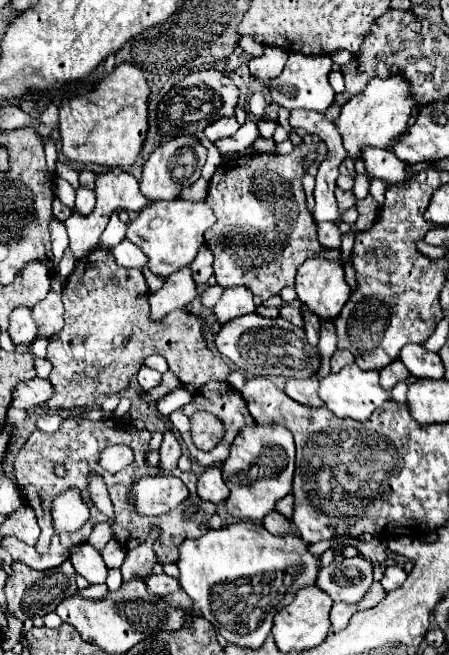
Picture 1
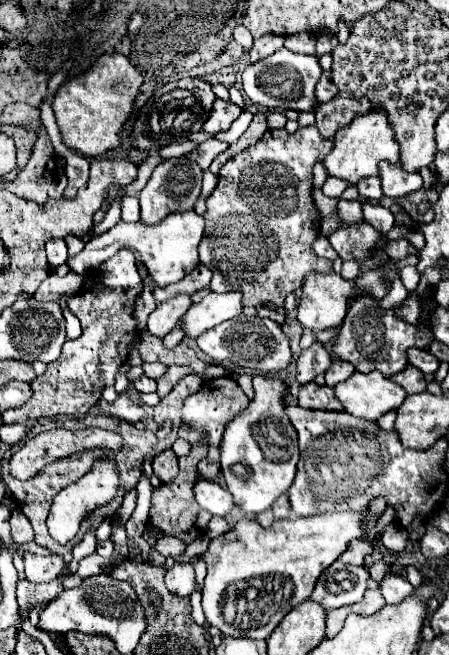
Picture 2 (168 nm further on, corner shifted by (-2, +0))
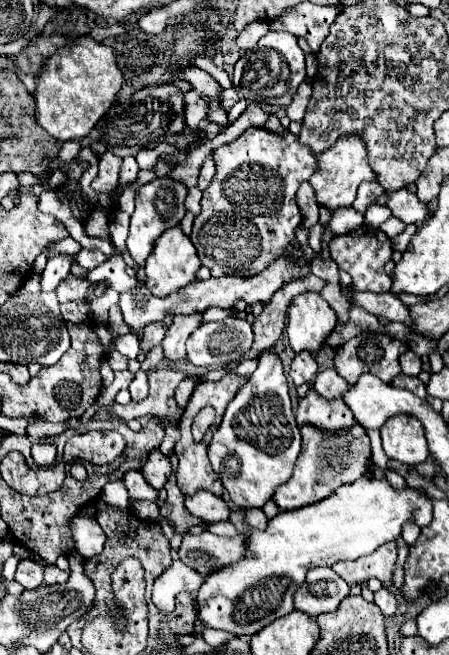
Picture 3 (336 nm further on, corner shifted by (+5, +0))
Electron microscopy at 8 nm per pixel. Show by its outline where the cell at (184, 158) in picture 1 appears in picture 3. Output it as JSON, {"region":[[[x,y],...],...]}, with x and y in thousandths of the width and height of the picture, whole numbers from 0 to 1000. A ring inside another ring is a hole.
{"region":[[[376,269],[367,272],[345,272],[301,293],[301,324],[292,330],[292,348],[287,348],[287,363],[283,363],[283,385],[292,394],[314,406],[323,394],[332,391],[345,366],[381,345],[394,345],[408,330],[412,330],[412,308],[416,302],[416,284],[399,275],[385,275]]]}

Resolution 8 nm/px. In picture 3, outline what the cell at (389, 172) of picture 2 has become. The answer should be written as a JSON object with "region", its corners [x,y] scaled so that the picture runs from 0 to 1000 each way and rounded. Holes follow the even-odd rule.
{"region":[[[902,287],[884,293],[862,293],[862,315],[902,342],[942,339],[955,330],[955,311],[938,308],[924,296],[906,293]]]}

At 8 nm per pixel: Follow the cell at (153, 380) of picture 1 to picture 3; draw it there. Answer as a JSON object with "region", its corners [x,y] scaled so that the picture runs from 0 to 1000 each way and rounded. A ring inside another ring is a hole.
{"region":[[[310,565],[305,571],[301,571],[301,577],[292,580],[292,586],[287,586],[287,598],[292,598],[292,608],[305,614],[305,611],[318,611],[323,605],[327,605],[327,595],[332,595],[332,589],[327,589],[327,571],[318,568],[318,565]]]}

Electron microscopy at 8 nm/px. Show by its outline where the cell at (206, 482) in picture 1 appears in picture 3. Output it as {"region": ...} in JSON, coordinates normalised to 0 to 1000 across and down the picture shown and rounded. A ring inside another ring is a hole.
{"region":[[[439,748],[430,757],[416,757],[412,776],[452,797],[488,797],[510,791],[506,766],[492,757],[479,757],[461,748]]]}

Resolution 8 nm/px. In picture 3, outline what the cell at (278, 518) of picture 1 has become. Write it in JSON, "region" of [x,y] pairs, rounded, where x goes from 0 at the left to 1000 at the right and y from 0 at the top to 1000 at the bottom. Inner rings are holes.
{"region":[[[555,776],[555,779],[550,779],[550,800],[555,800],[559,806],[590,809],[590,806],[595,806],[595,788],[586,785],[581,776]]]}

